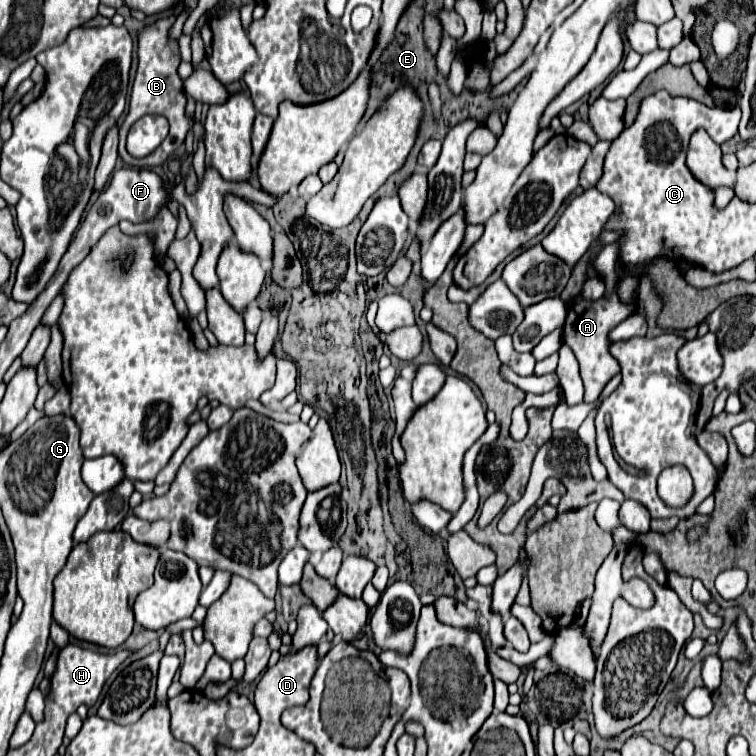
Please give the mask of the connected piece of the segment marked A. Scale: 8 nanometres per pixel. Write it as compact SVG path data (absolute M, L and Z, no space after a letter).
M616 286L610 290L608 296L602 296L598 300L586 300L586 298L578 298L574 302L570 302L568 308L568 316L566 316L566 324L564 324L564 332L562 332L562 340L572 348L576 360L580 362L580 376L584 382L584 398L586 402L592 402L600 396L602 388L606 386L606 382L616 376L620 372L620 364L618 360L610 354L610 344L612 340L608 338L610 330L616 328L622 320L630 318L636 312L636 298L638 292L634 292L634 300L632 302L622 302L618 298Z

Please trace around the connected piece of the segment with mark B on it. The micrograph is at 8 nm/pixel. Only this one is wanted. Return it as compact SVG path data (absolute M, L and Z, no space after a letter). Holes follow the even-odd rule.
M174 18L158 20L156 24L144 28L140 32L140 38L138 38L138 70L136 70L136 78L134 78L134 86L132 86L132 94L130 94L130 110L124 118L124 124L120 126L120 148L118 148L118 154L122 156L122 160L128 166L154 168L154 166L166 164L176 154L176 150L184 144L186 132L192 124L184 114L186 94L184 94L184 88L182 88L182 80L178 78L178 72L176 72L176 68L180 64L178 44L176 44L176 40L168 40L168 28L172 26L172 22L174 22ZM146 114L164 116L170 122L170 134L152 154L148 154L146 158L134 158L126 150L126 134L128 134L130 126Z

